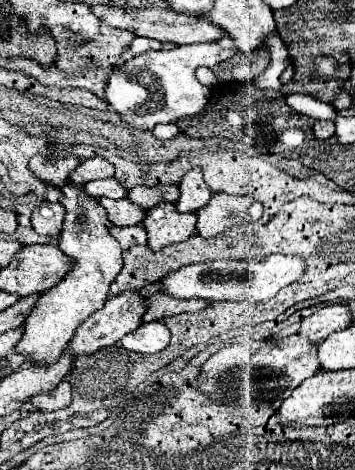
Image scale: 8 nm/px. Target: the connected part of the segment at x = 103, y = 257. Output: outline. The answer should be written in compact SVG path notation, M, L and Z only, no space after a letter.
M66 183L60 187L60 191L64 195L60 203L66 209L66 215L58 247L70 255L76 265L72 267L72 273L68 273L56 287L40 295L30 317L26 319L24 335L16 347L18 353L40 365L58 361L58 357L68 347L68 341L74 337L78 325L104 305L108 287L122 269L122 249L118 241L108 233L108 217L104 213L104 207L94 197L88 197L78 185Z

